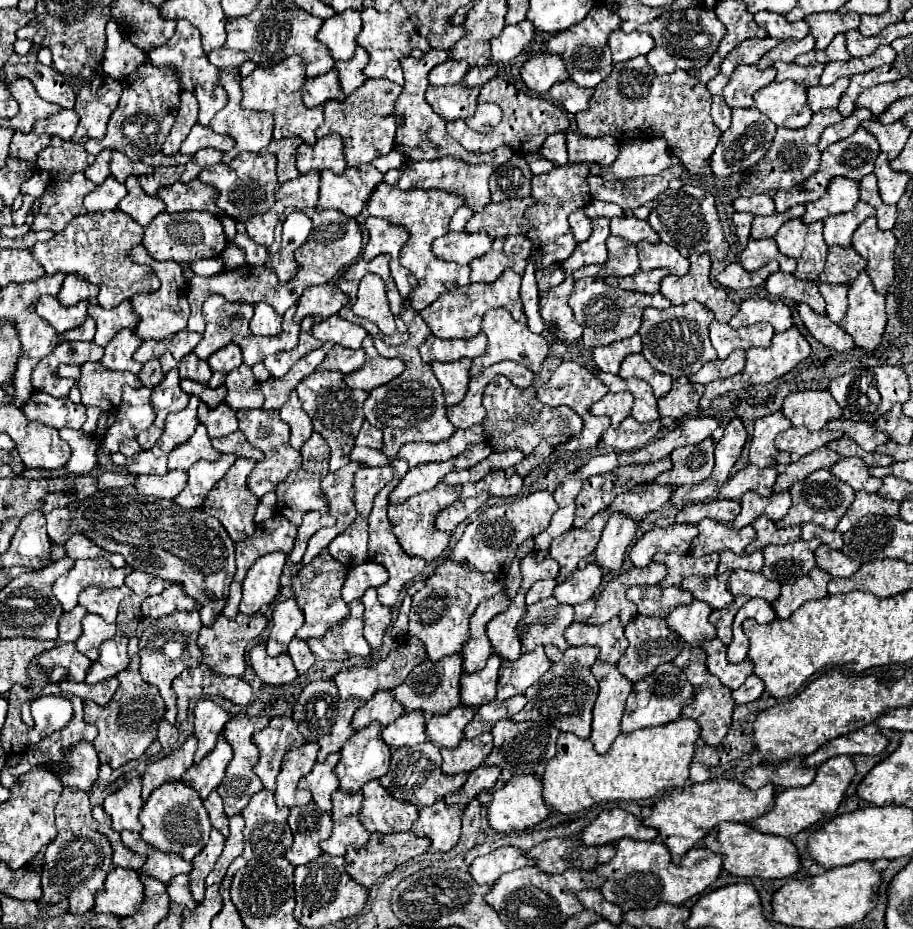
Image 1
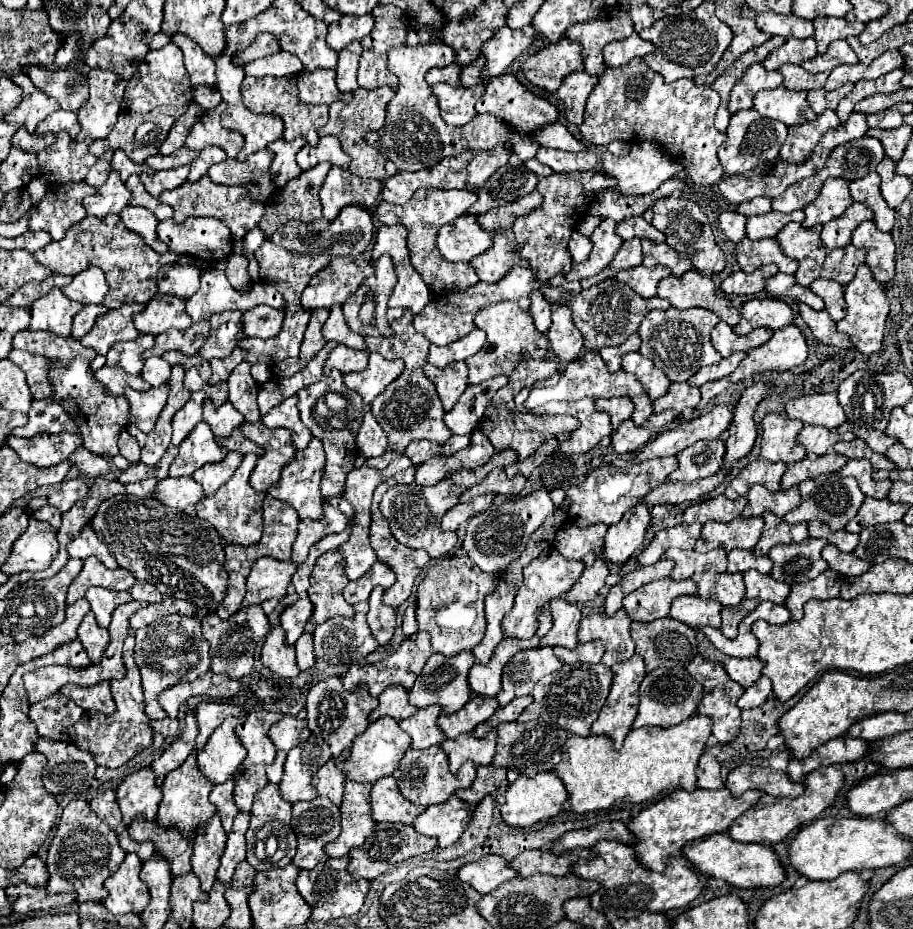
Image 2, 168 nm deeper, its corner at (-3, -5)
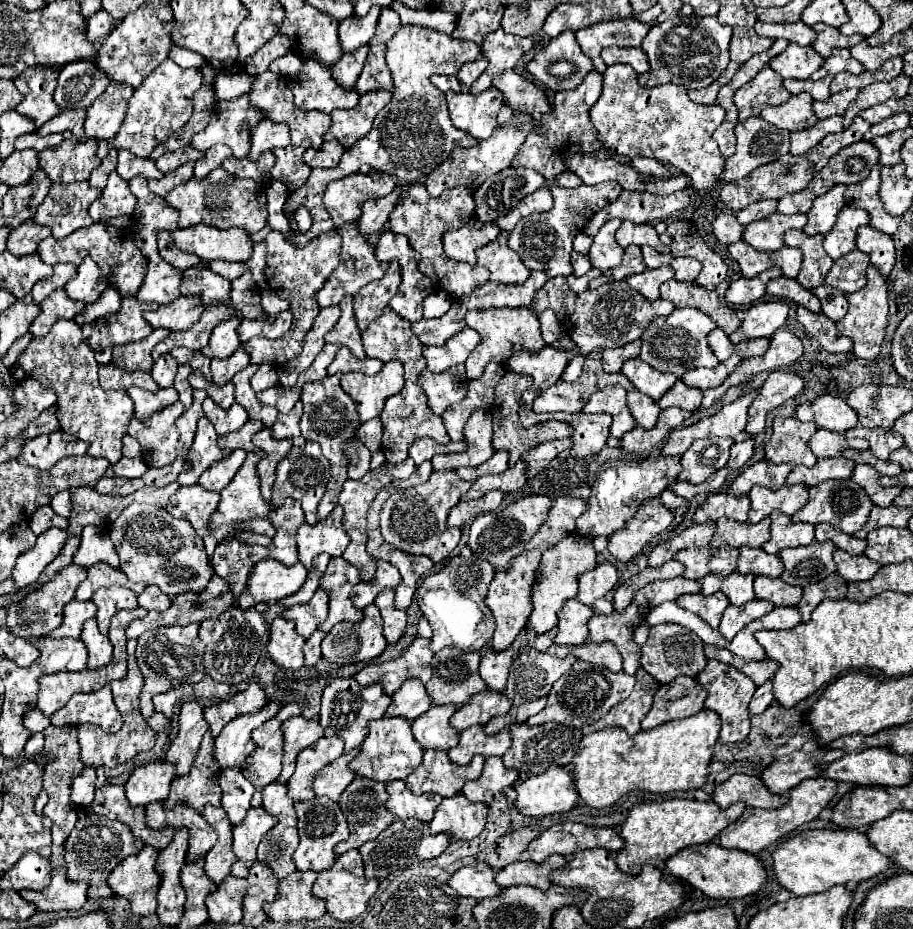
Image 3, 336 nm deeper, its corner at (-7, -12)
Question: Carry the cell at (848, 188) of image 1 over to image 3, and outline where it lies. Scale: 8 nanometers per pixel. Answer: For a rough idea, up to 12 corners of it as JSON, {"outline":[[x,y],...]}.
{"outline":[[845,184],[815,198],[803,228],[827,234],[845,206]]}

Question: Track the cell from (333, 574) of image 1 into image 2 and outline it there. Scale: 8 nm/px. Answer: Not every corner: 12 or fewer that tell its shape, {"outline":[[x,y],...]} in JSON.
{"outline":[[327,551],[311,571],[313,633],[331,617],[353,615],[343,599],[349,583],[339,551]]}

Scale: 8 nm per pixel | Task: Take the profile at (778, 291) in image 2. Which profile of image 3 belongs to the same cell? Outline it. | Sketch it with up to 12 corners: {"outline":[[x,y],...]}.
{"outline":[[779,276],[767,282],[767,294],[793,300],[819,312],[815,294],[795,278]]}

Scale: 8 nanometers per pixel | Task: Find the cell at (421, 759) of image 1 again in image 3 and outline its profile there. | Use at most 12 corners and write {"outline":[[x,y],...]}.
{"outline":[[425,750],[405,780],[413,794],[449,798],[483,772],[483,756],[453,764],[443,750]]}

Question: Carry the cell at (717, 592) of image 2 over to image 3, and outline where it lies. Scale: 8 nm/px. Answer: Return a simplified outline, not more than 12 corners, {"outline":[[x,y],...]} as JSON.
{"outline":[[709,574],[703,594],[723,592],[733,606],[755,598],[751,574]]}

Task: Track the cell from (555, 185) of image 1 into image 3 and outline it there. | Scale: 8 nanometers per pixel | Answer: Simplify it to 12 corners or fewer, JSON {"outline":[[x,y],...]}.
{"outline":[[617,182],[553,186],[549,212],[519,220],[507,246],[529,270],[571,274],[573,238],[619,198]]}

